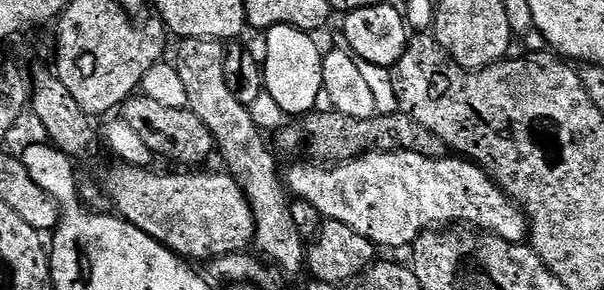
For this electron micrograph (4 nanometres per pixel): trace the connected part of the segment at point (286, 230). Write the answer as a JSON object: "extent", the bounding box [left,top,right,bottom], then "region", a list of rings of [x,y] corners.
{"extent":[174,37,306,273],"region":[[[186,37],[179,42],[174,64],[182,84],[186,87],[188,108],[210,127],[216,140],[218,157],[224,160],[223,168],[234,178],[238,187],[248,196],[254,215],[256,235],[254,249],[269,266],[284,273],[304,273],[306,269],[306,238],[298,233],[291,214],[291,200],[281,174],[276,174],[277,154],[264,142],[265,134],[256,126],[249,106],[234,99],[226,87],[224,74],[225,46],[214,39]]]}

